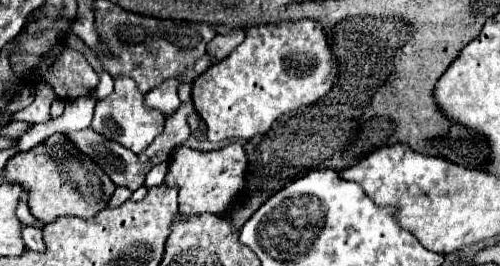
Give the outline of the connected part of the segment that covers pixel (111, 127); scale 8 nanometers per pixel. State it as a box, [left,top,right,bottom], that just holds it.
[91,77,163,153]

